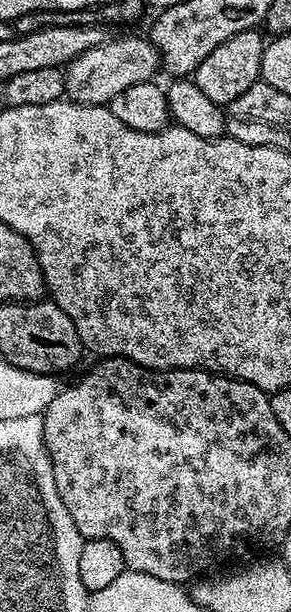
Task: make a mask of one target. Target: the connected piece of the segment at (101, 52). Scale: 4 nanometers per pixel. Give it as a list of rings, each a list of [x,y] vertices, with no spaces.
[[[129,35],[126,39],[108,38],[95,45],[95,49],[87,49],[87,53],[79,53],[64,68],[65,95],[72,102],[99,107],[109,104],[115,96],[123,93],[123,89],[131,89],[131,85],[150,82],[156,71],[162,70],[161,52],[153,44],[152,39],[137,35]]]

